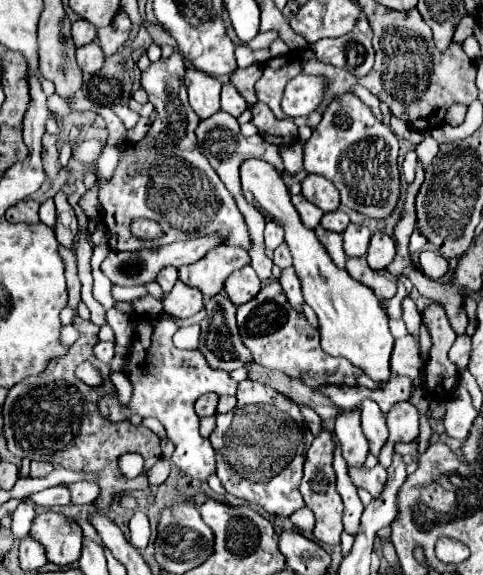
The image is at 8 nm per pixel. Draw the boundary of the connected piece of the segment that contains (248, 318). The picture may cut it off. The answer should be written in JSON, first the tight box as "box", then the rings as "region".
{"box":[237,282,359,390],"region":[[[279,282],[267,284],[253,300],[237,306],[237,326],[243,344],[253,354],[253,360],[261,366],[281,370],[313,390],[325,384],[357,386],[359,368],[343,357],[333,357],[323,352],[319,346],[319,332],[305,320],[305,316],[291,308]]]}

